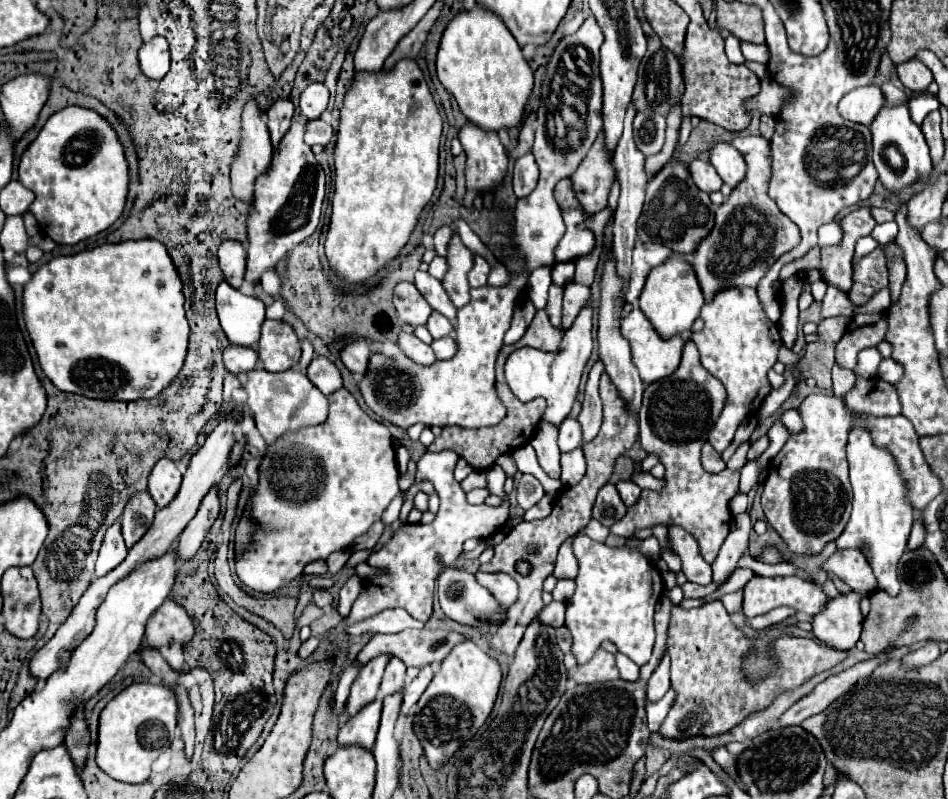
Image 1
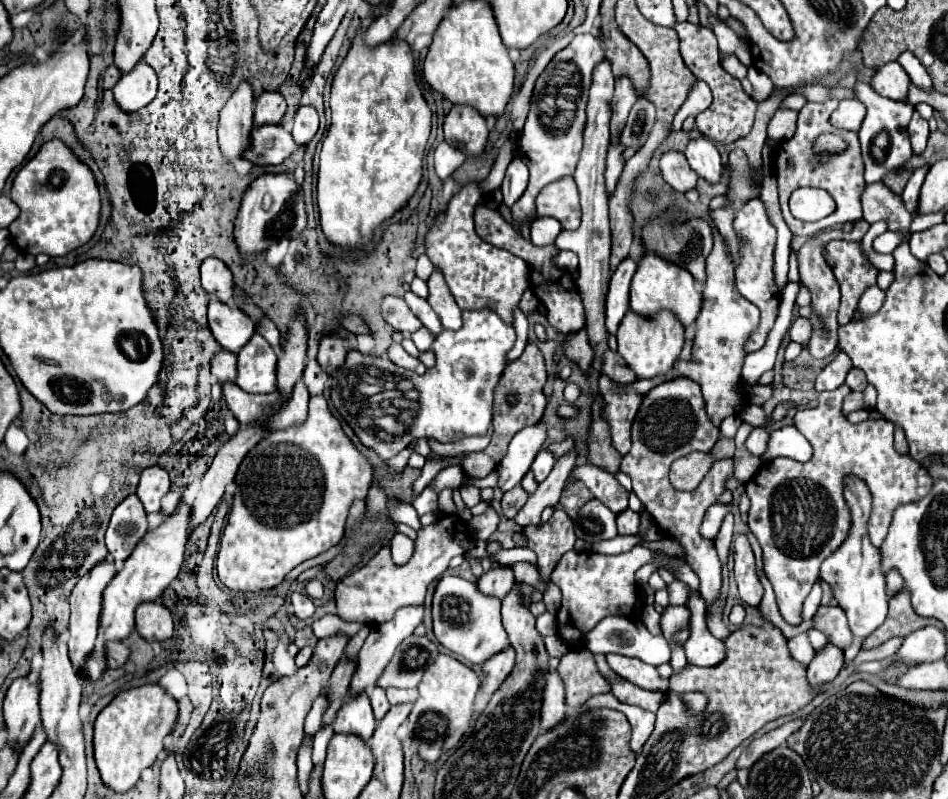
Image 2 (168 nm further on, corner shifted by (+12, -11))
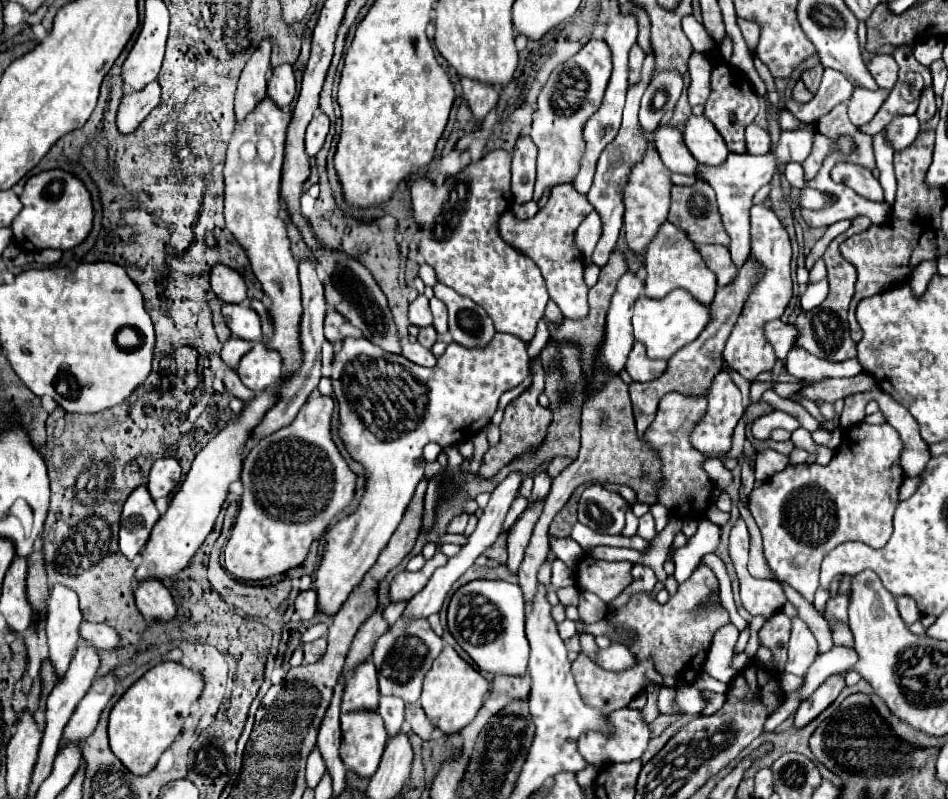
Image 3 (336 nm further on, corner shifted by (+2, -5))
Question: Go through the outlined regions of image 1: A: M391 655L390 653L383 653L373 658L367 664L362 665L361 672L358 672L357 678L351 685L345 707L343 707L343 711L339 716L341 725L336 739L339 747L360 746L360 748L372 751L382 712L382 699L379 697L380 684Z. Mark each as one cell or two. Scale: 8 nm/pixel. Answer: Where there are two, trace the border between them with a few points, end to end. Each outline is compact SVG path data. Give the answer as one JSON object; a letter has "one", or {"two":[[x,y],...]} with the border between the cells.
{"A":{"two":[[379,697],[373,699],[350,719],[341,724]]}}

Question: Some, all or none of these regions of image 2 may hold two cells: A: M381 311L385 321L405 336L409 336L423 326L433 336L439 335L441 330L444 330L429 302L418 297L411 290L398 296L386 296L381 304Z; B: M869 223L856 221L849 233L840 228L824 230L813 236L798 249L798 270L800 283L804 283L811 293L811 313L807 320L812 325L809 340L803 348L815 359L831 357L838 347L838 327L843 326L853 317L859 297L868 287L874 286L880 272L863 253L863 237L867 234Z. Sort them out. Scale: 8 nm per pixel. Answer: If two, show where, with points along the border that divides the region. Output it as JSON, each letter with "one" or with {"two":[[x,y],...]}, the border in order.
{"A":{"two":[[402,294],[403,300],[423,325]]},"B":{"two":[[860,242],[832,239],[822,249],[822,257],[839,286],[839,325]]}}

